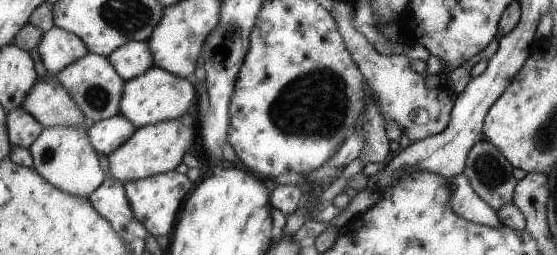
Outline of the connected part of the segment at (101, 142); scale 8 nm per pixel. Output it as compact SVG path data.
M118 113L100 122L91 123L86 130L86 135L89 135L90 143L94 151L98 151L98 155L110 155L126 142L134 131L136 127Z

